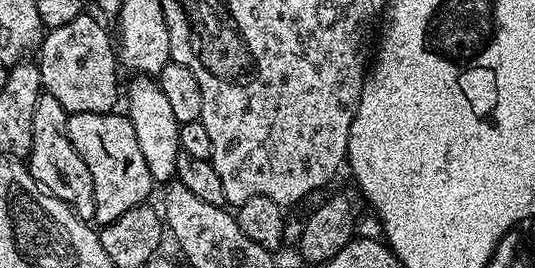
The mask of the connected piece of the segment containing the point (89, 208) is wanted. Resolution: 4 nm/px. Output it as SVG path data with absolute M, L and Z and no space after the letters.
M41 92L38 103L34 107L32 154L26 158L26 164L37 185L54 194L62 203L69 205L77 217L92 219L94 218L94 187L90 179L90 171L86 163L82 163L82 155L78 155L78 151L68 138L69 116L62 103L54 99L54 95Z

